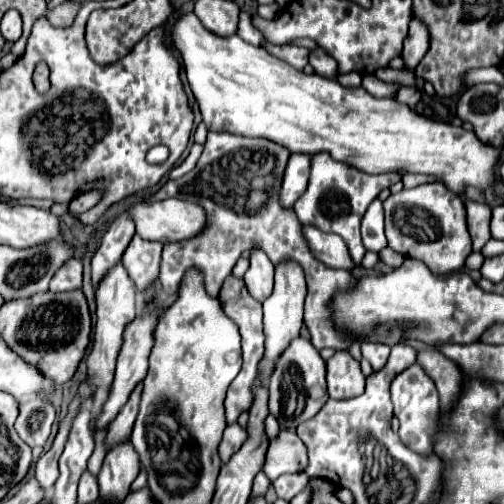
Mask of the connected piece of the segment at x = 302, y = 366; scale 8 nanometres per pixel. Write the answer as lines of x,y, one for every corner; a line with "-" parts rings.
295,337
289,347
281,353
271,373
269,383
269,411
275,415
283,429
295,429
299,423
317,415
323,403
329,399
325,387
325,361
313,343
305,337

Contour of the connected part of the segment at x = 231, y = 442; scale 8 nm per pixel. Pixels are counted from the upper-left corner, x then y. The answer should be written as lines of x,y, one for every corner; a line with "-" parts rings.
237,423
233,425
227,425
225,431
223,431
223,439
219,443
219,457
221,457
221,463
227,463
231,459
231,455
235,451
239,451
239,447
243,445
243,441
247,439
247,431
241,429

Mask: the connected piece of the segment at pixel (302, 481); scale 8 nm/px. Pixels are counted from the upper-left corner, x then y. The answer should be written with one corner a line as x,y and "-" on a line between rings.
293,473
293,475
281,475
273,481
273,487
277,491
277,497
291,501
301,489
307,487
307,475
305,473

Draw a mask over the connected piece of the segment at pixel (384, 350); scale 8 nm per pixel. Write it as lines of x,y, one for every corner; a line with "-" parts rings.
363,343
361,345
361,351
363,351
363,357
371,363
371,367
375,371
379,371
385,363
387,363
387,357
389,357
389,351
391,347
385,345
385,343

